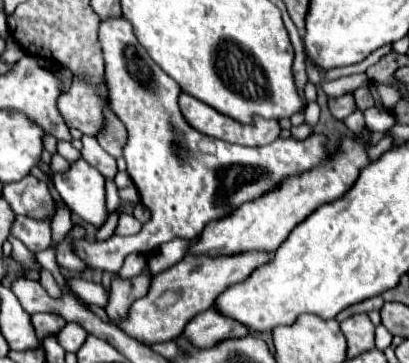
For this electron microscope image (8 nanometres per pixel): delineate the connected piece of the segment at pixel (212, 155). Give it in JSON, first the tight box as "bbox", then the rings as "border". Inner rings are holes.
{"bbox":[74,17,330,273],"border":[[[124,17],[102,21],[98,39],[100,39],[104,61],[106,61],[108,101],[110,101],[112,111],[118,115],[118,119],[128,129],[128,141],[124,145],[124,159],[128,165],[128,173],[138,189],[140,201],[150,211],[150,219],[142,225],[142,231],[132,237],[108,237],[106,241],[76,241],[74,243],[76,253],[90,267],[118,273],[124,257],[130,253],[148,255],[150,251],[158,249],[160,245],[164,245],[176,237],[194,239],[204,229],[206,223],[228,217],[242,203],[254,201],[256,197],[262,197],[262,195],[278,189],[284,179],[302,175],[304,171],[310,171],[330,159],[330,153],[326,149],[328,137],[324,133],[312,133],[306,139],[296,139],[292,135],[278,137],[276,141],[272,141],[266,147],[242,147],[242,145],[226,143],[222,139],[206,137],[204,133],[194,131],[194,127],[190,127],[186,123],[186,119],[182,117],[182,111],[178,105],[178,97],[180,97],[182,89],[178,87],[178,83],[172,77],[168,77],[150,59],[146,49],[142,49],[142,45],[136,41],[130,23]],[[202,145],[210,145],[210,153],[202,151]]]}

